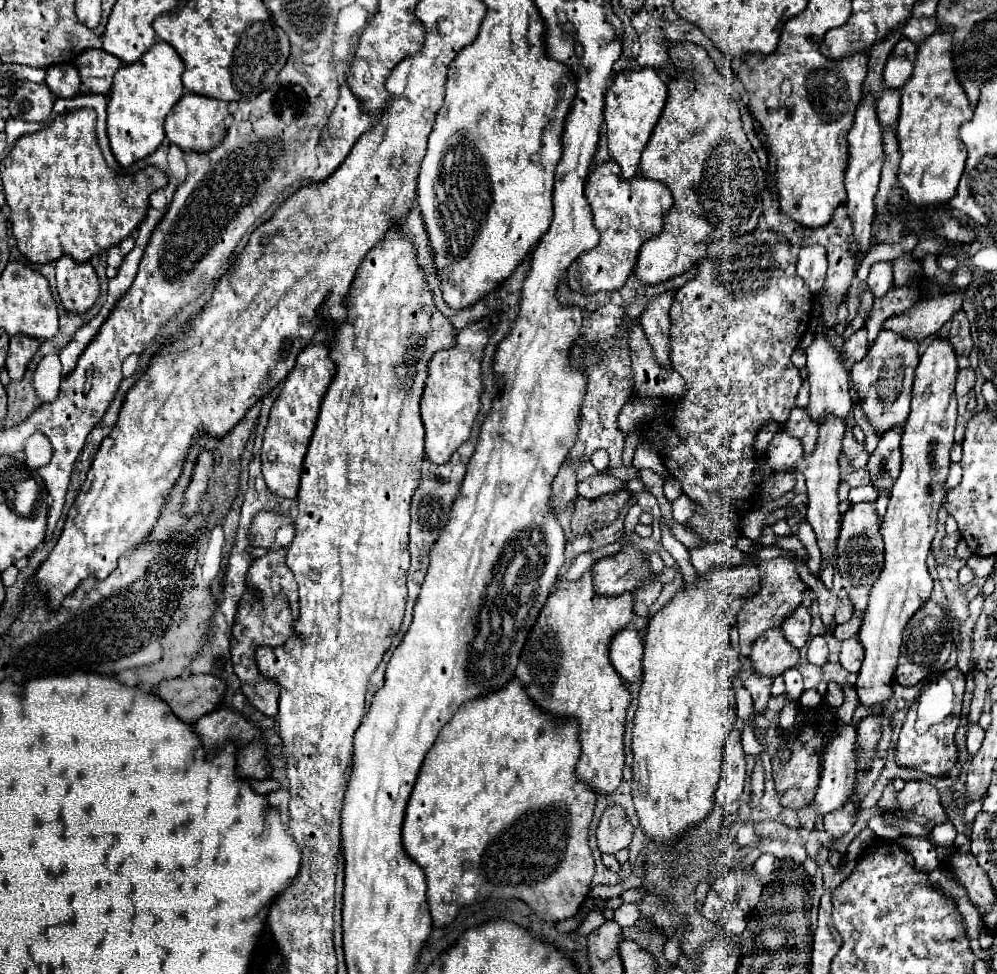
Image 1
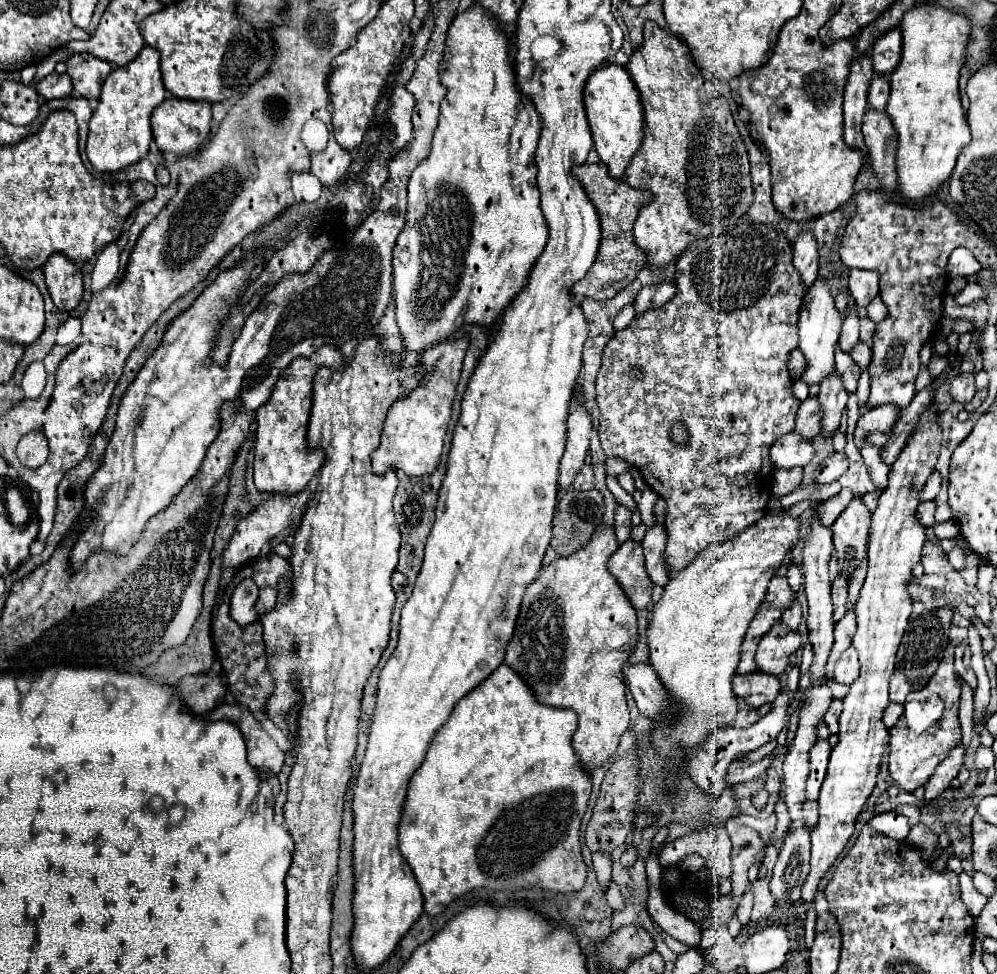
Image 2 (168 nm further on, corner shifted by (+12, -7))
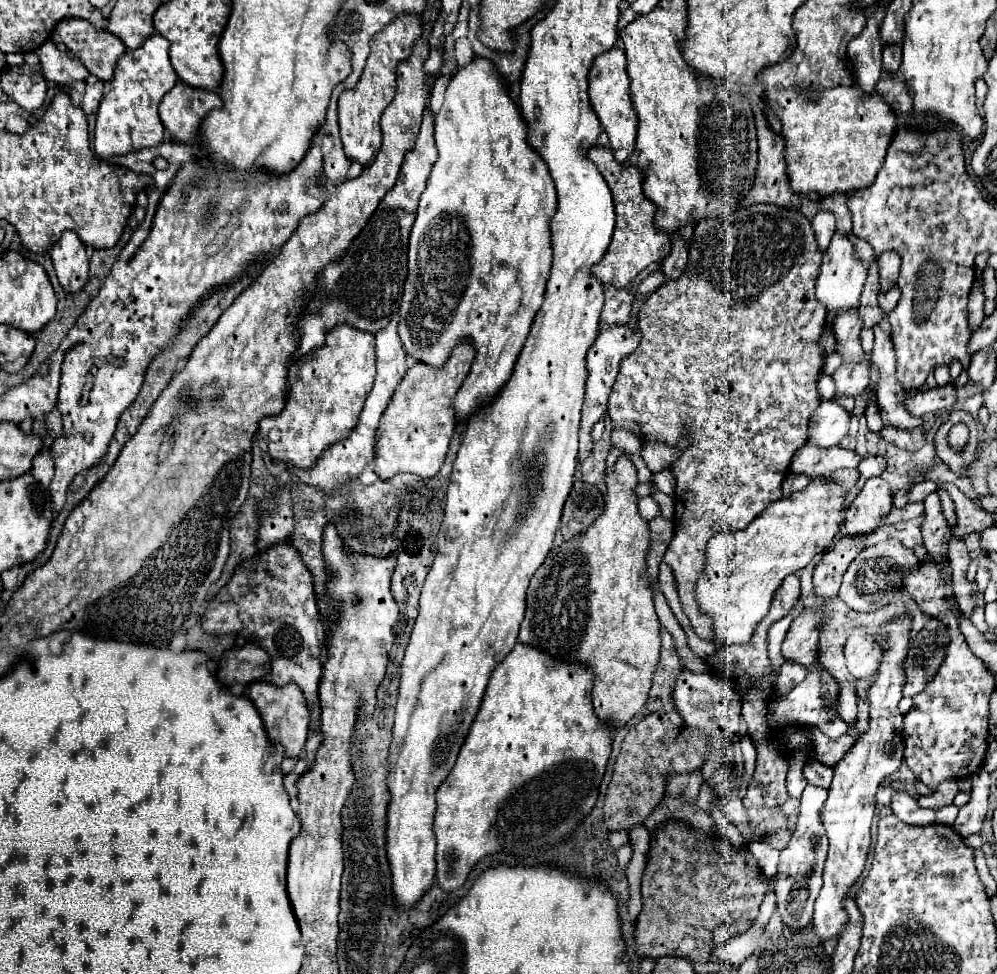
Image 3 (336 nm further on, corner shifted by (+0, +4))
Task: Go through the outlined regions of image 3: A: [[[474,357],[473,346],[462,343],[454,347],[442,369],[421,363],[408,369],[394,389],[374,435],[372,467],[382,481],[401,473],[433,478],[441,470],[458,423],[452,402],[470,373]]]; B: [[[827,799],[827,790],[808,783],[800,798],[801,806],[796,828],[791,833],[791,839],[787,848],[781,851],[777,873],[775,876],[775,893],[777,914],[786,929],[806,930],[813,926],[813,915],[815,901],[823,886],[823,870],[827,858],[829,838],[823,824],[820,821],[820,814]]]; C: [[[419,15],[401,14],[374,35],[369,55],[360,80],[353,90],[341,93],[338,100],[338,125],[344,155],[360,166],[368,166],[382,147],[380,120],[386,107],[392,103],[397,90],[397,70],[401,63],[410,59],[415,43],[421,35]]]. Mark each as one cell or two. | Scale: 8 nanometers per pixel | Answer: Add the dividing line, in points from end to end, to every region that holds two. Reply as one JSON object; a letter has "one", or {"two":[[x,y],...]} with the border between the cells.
{"A":"one","B":"one","C":"one"}

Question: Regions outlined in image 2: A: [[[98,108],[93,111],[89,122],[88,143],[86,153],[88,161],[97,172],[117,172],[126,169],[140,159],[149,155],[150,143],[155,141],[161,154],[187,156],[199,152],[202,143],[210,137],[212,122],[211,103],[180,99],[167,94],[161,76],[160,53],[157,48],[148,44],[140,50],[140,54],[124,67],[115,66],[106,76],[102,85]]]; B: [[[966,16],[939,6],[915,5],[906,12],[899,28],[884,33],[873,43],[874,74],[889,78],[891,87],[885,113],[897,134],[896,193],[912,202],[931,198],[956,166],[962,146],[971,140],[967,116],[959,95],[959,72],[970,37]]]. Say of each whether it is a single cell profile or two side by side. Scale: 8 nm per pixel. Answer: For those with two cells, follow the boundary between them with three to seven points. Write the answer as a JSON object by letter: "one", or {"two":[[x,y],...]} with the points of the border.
{"A":{"two":[[168,95],[151,113],[150,127],[153,139]]},"B":{"two":[[899,27],[901,58],[889,77]]}}

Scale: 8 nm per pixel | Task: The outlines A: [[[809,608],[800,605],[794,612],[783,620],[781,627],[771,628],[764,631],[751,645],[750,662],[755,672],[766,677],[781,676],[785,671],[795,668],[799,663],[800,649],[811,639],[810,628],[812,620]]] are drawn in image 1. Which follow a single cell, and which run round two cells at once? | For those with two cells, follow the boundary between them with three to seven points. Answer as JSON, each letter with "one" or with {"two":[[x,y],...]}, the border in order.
{"A":{"two":[[781,627],[782,634],[799,650]]}}

